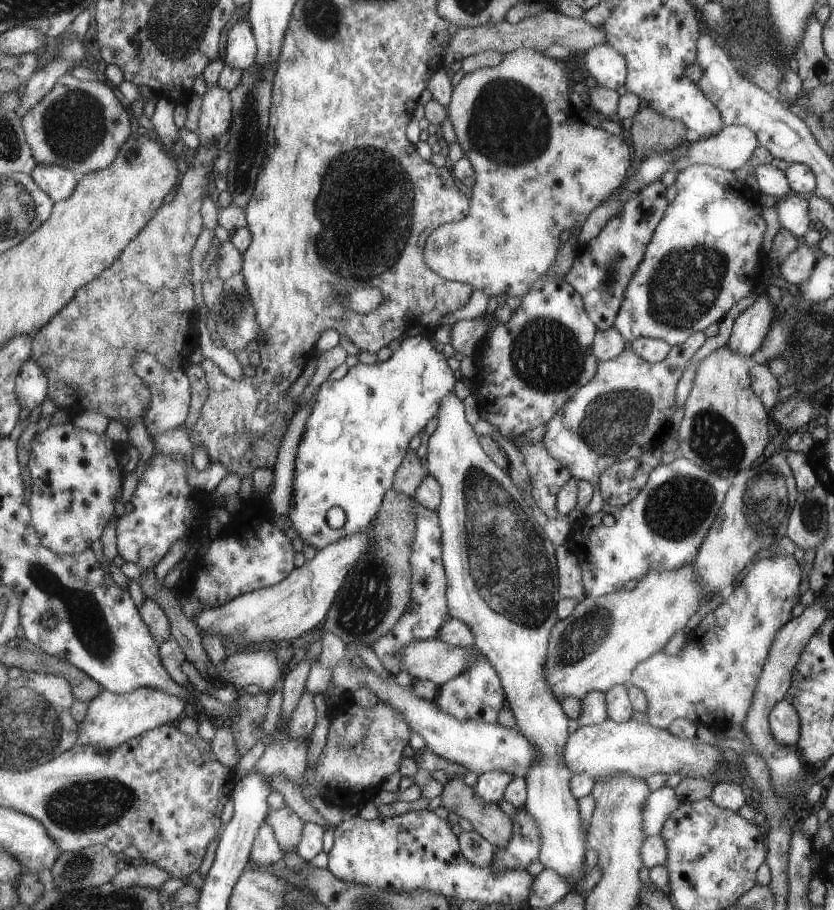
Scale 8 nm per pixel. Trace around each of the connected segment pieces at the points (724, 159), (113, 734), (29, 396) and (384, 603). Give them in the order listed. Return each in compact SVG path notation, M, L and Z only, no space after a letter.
M724 125L721 132L699 137L676 160L675 171L689 165L711 165L728 171L741 168L758 145L756 136L743 125Z
M139 687L123 694L101 691L91 702L86 719L81 723L80 742L93 745L97 751L116 750L127 739L133 739L160 725L173 724L173 720L183 712L186 702L156 688Z
M31 356L24 362L16 380L16 391L21 406L31 410L43 404L48 397L48 382L49 377L45 374L44 368Z
M388 488L381 498L380 506L376 512L373 522L369 523L366 530L372 534L372 542L368 544L368 550L356 560L352 566L347 580L337 591L336 598L333 599L329 607L328 614L325 615L325 622L321 625L326 633L331 633L346 645L353 643L367 643L371 645L373 640L383 636L385 632L392 630L398 622L401 612L405 612L405 606L409 602L409 557L412 548L413 537L415 536L415 515L412 513L413 497L395 492Z

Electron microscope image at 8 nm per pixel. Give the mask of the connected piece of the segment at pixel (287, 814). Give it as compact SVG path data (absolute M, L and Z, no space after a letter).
M287 805L272 809L264 818L283 853L296 853L303 821Z

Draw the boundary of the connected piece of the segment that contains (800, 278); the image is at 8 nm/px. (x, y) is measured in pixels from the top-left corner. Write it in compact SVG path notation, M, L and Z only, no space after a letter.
M807 245L795 247L795 250L784 258L784 262L780 262L780 278L797 287L809 276L815 258L817 256L813 254L813 247Z

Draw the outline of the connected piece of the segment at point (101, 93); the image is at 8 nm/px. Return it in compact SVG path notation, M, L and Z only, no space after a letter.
M70 72L64 74L45 98L22 116L26 139L31 145L38 164L59 165L78 174L79 177L90 172L107 168L120 154L121 147L128 139L129 116L121 100L115 96L115 90L98 79L81 80Z

